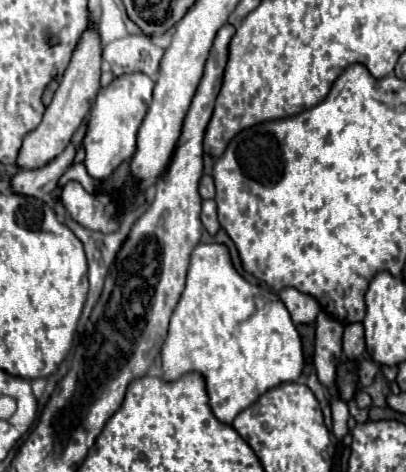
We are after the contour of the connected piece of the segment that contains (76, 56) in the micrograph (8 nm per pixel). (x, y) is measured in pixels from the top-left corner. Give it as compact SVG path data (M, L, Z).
M90 21L72 53L72 61L58 83L58 89L44 113L42 123L24 137L18 155L20 169L34 169L38 165L46 165L46 161L52 161L58 153L62 153L66 141L70 141L70 137L74 135L74 129L78 129L78 125L90 113L90 107L100 89L100 65L102 65L102 41L100 41L100 33L96 31L96 25Z

